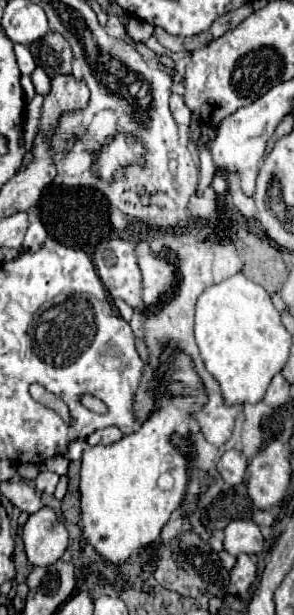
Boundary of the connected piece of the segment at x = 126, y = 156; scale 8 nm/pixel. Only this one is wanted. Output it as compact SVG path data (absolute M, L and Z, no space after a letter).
M118 134L112 138L112 142L108 146L104 146L96 154L98 176L112 180L112 174L118 170L118 166L138 162L138 160L142 160L142 154L144 154L144 146L138 140L134 140L132 136Z

